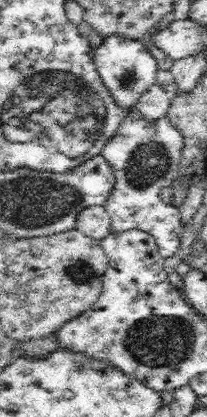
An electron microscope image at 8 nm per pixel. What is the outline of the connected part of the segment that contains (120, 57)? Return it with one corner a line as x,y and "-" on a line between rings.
118,36
104,39
95,47
94,64
102,85
108,89
112,102
120,110
128,111
137,106
139,98
154,84
157,62
142,40
121,39

